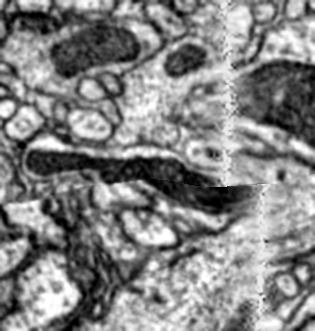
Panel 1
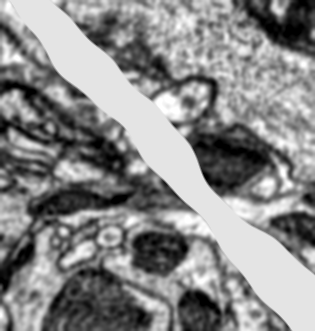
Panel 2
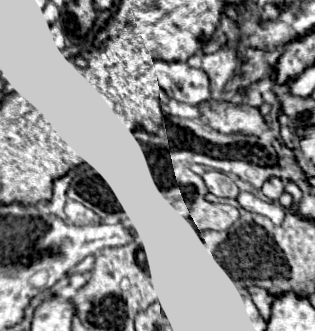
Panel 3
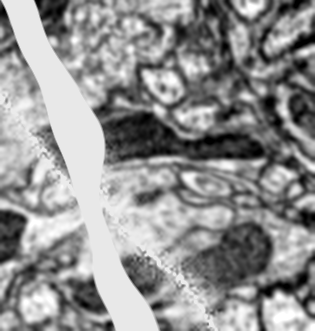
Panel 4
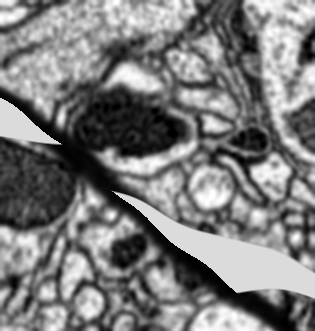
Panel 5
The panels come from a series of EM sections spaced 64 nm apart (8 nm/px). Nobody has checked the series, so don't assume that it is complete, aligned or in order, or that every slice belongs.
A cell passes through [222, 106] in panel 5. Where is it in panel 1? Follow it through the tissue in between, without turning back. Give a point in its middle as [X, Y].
[111, 193]

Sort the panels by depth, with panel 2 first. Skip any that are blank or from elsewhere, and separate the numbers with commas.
2, 3, 4, 1, 5

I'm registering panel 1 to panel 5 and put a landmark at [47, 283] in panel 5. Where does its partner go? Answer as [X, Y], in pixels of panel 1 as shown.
[267, 18]

